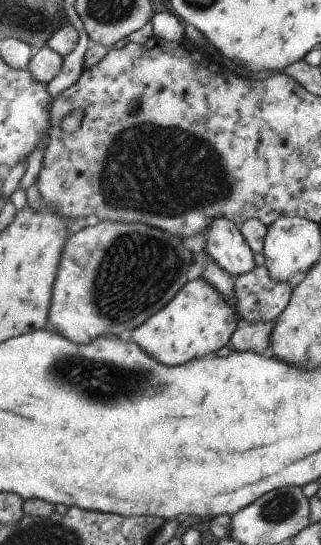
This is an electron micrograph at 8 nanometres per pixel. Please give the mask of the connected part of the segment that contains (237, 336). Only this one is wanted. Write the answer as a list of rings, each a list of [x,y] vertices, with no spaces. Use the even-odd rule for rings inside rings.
[[[239,323],[229,346],[232,351],[254,351],[256,355],[264,355],[271,348],[273,323]]]

